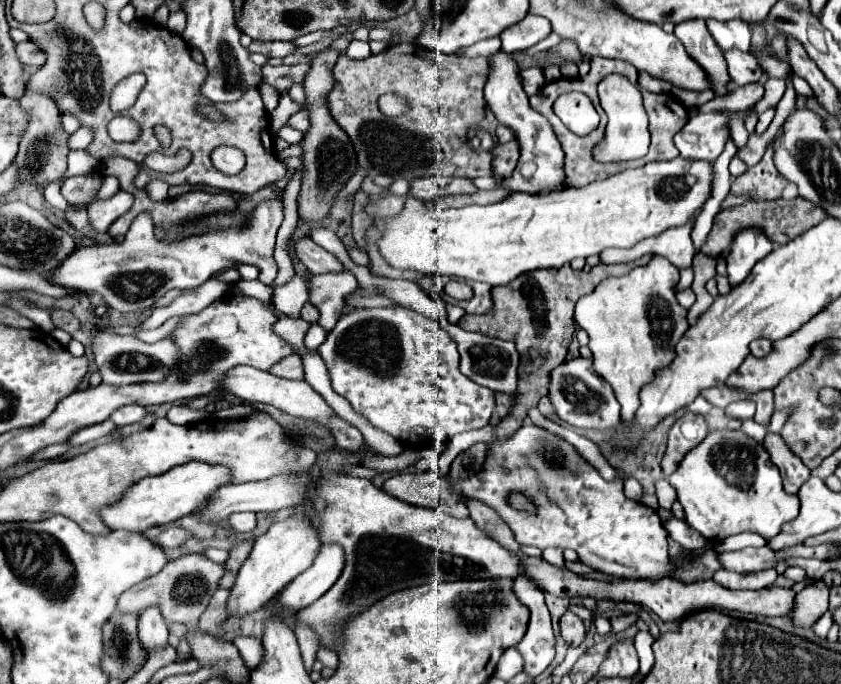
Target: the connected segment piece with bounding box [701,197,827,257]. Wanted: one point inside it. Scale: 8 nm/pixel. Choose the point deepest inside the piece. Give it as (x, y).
(782, 220)

